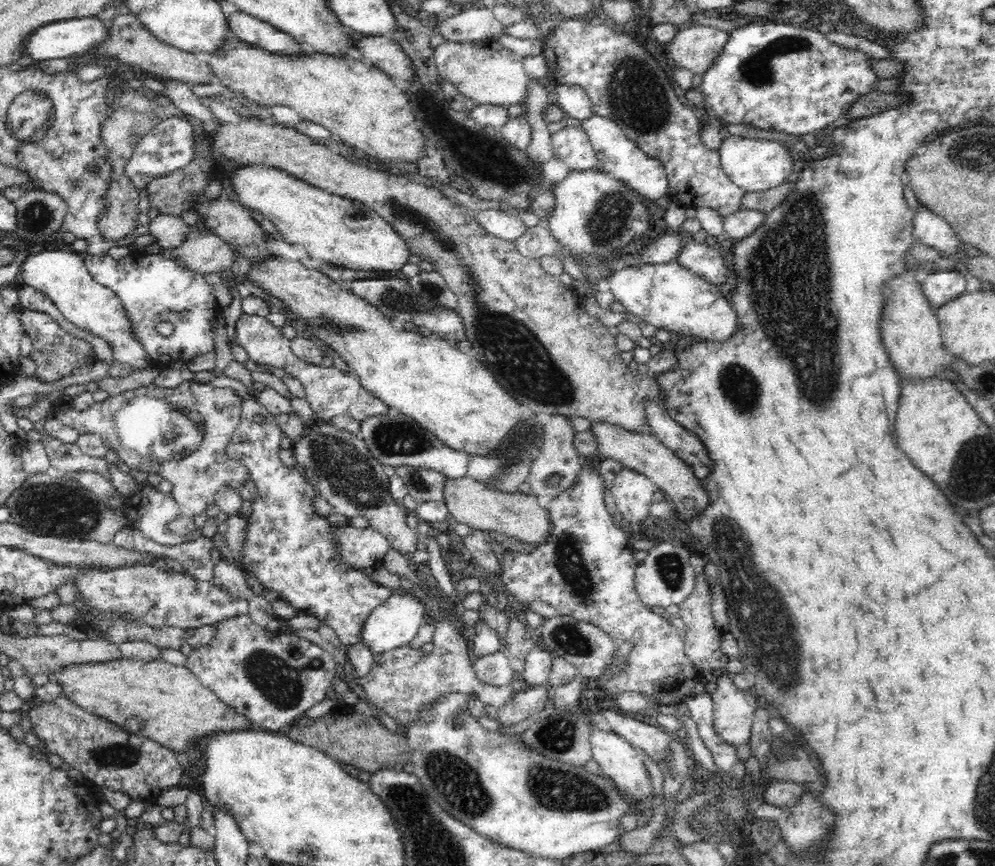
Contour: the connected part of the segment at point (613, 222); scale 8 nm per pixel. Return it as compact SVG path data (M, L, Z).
M573 170L563 181L551 186L554 209L546 222L549 230L561 245L572 254L606 256L624 248L648 230L648 212L638 195L603 170Z

